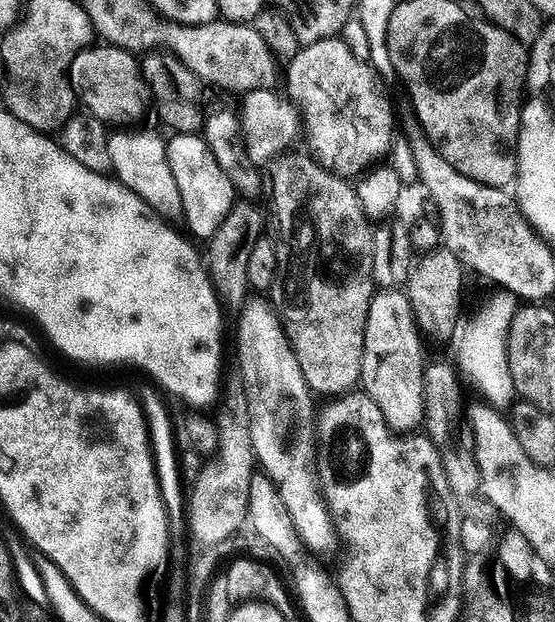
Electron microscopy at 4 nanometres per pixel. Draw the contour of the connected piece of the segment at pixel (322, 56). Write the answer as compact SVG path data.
M340 37L303 45L286 64L286 70L287 97L299 111L303 137L308 137L307 149L320 165L341 178L352 180L391 151L394 141L393 99L388 99L380 83L383 82L381 75L367 61L356 58Z

